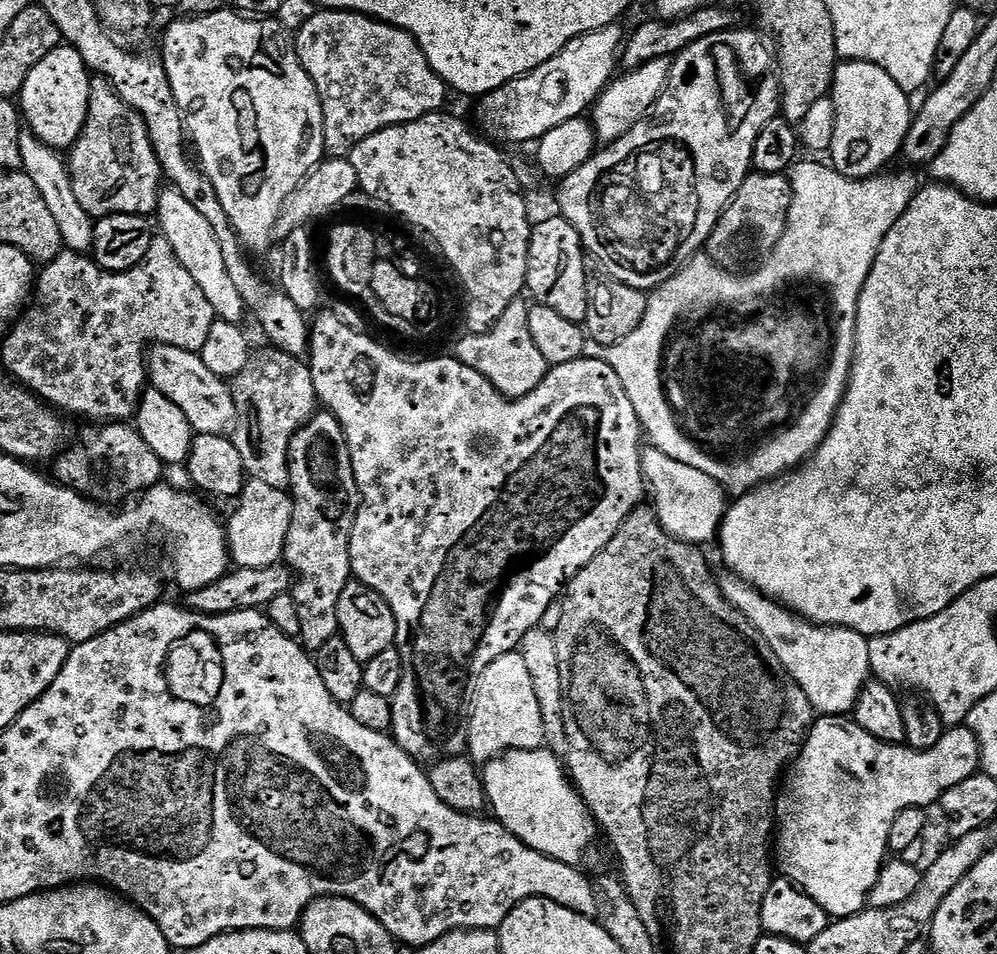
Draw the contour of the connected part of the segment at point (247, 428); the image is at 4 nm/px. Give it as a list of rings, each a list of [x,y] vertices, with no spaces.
[[[268,346],[265,349],[265,352],[253,351],[246,366],[242,366],[238,375],[231,377],[230,387],[236,403],[236,421],[230,438],[236,444],[238,454],[242,454],[242,466],[251,479],[266,482],[266,486],[287,489],[288,447],[298,429],[317,411],[318,401],[312,372],[301,357],[286,354],[281,348]]]

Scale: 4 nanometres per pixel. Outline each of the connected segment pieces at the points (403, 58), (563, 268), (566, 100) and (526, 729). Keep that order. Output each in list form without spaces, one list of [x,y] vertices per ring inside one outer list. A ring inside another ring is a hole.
[[[317,10],[310,18],[310,22],[306,22],[294,33],[294,39],[298,58],[302,62],[306,74],[310,74],[310,78],[314,82],[314,86],[320,95],[320,101],[322,102],[322,118],[324,119],[324,150],[329,157],[347,158],[354,150],[354,146],[358,146],[358,142],[370,138],[370,134],[378,134],[378,130],[382,130],[383,128],[389,128],[395,124],[414,122],[426,114],[441,111],[441,109],[445,107],[444,99],[450,96],[448,85],[445,84],[443,78],[432,69],[430,62],[426,58],[426,54],[418,46],[416,39],[406,30],[396,28],[392,24],[384,24],[381,20],[376,20],[373,16],[364,16],[360,12]]]
[[[553,214],[549,220],[537,223],[532,229],[530,250],[528,251],[527,291],[532,291],[531,299],[542,306],[550,306],[557,314],[562,314],[569,322],[583,325],[588,309],[589,265],[584,265],[586,249],[580,243],[578,230],[569,220]]]
[[[614,23],[582,34],[561,48],[557,56],[549,56],[547,62],[533,72],[518,76],[488,93],[479,101],[479,127],[497,141],[528,144],[531,140],[543,141],[550,130],[581,119],[599,100],[601,92],[612,83],[617,75],[616,67],[621,67],[626,32],[620,27],[619,23]]]
[[[519,651],[507,652],[502,654],[502,658],[494,658],[494,662],[490,662],[490,666],[486,666],[486,670],[482,674],[482,678],[476,687],[476,696],[472,699],[472,716],[468,720],[468,746],[467,755],[471,757],[477,765],[483,766],[489,760],[494,760],[504,752],[513,752],[514,750],[530,750],[531,748],[539,748],[544,744],[544,731],[542,730],[542,710],[538,710],[538,694],[534,694],[534,686],[530,682],[530,674],[526,671],[526,658],[520,656]]]

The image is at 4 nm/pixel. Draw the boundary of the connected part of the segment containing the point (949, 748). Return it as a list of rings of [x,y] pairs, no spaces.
[[[821,715],[808,731],[806,742],[802,746],[799,756],[796,757],[791,765],[790,771],[783,777],[782,787],[779,789],[776,798],[776,824],[778,825],[778,835],[774,840],[774,864],[778,869],[779,875],[783,879],[791,880],[798,888],[803,888],[804,892],[822,906],[822,910],[828,912],[829,917],[839,918],[842,916],[853,916],[864,911],[869,903],[874,882],[878,882],[878,874],[886,857],[889,855],[888,839],[890,838],[890,826],[894,826],[894,818],[902,814],[902,810],[907,808],[927,809],[928,804],[935,805],[958,782],[966,782],[966,778],[977,775],[981,771],[980,763],[980,744],[978,738],[967,726],[952,726],[945,731],[943,738],[934,746],[925,752],[919,752],[904,744],[884,744],[878,738],[866,734],[862,726],[856,724],[855,719],[842,716]]]

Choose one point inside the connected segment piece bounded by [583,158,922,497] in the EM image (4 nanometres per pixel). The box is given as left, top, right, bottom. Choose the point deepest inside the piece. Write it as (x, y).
(836, 226)

